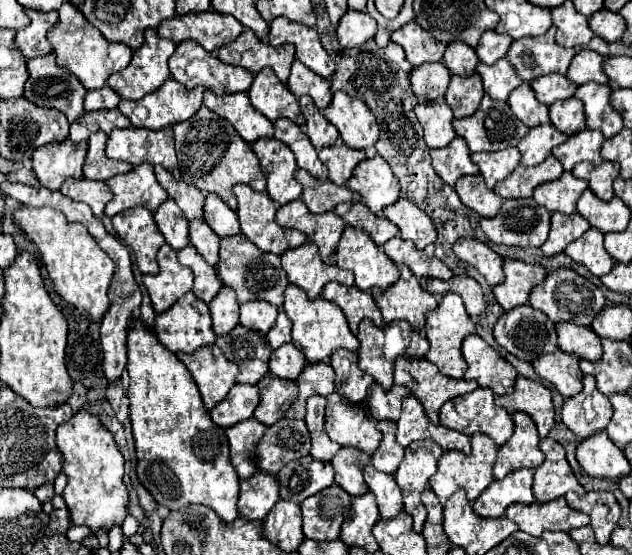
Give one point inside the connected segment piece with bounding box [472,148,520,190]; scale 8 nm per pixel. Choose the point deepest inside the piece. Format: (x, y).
(494, 166)

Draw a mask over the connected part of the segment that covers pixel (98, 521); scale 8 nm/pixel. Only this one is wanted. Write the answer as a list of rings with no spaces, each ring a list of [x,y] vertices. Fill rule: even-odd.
[[[86,408],[78,410],[68,422],[58,426],[56,446],[64,458],[62,472],[68,476],[62,496],[70,510],[72,522],[84,524],[94,532],[100,528],[110,528],[112,524],[122,524],[124,516],[128,514],[128,492],[122,482],[124,458],[102,422]]]

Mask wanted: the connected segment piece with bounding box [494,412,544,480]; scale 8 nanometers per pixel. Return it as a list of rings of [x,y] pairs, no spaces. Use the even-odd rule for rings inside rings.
[[[516,412],[512,414],[512,418],[516,428],[512,438],[498,450],[498,458],[494,464],[496,480],[502,480],[504,476],[520,468],[534,470],[544,462],[544,454],[538,448],[540,438],[538,438],[534,420],[524,412]]]

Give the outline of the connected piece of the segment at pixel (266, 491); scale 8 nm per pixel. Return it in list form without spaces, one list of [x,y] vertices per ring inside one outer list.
[[[256,472],[248,480],[240,480],[240,516],[246,520],[262,520],[278,502],[278,482],[266,472]]]

